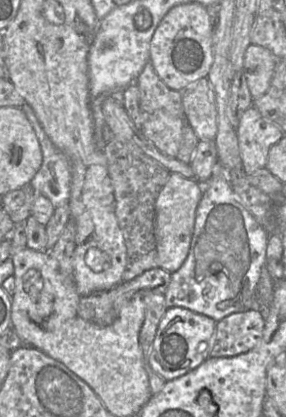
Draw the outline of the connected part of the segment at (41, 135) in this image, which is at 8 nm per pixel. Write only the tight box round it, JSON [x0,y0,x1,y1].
[21,106,71,208]

